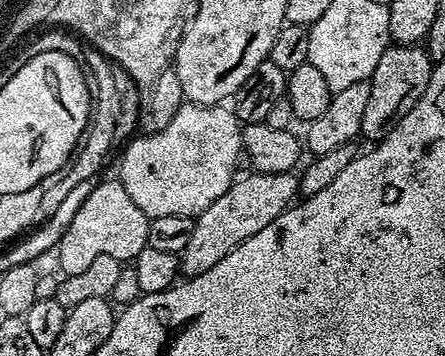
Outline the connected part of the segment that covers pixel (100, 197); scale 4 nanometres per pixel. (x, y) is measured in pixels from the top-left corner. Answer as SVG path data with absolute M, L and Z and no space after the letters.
M99 180L98 185L93 188L92 195L80 203L80 209L68 224L63 237L56 246L58 253L57 268L65 276L77 275L79 271L85 271L99 255L112 255L112 259L123 263L133 262L140 251L144 251L148 245L148 227L150 218L136 207L132 195L124 191L121 180L114 181Z

